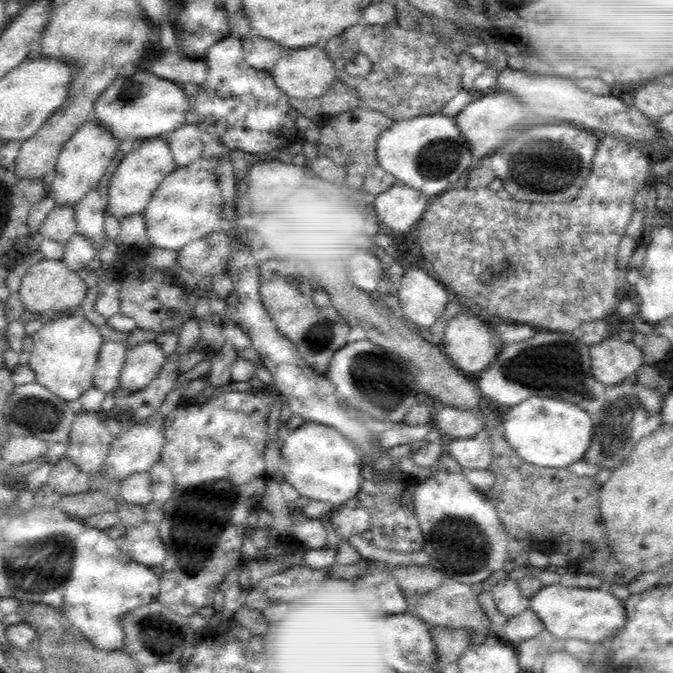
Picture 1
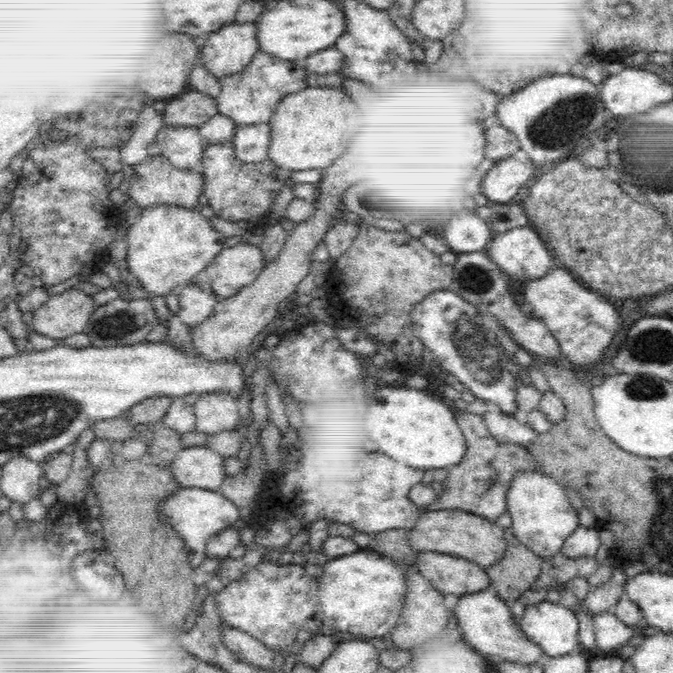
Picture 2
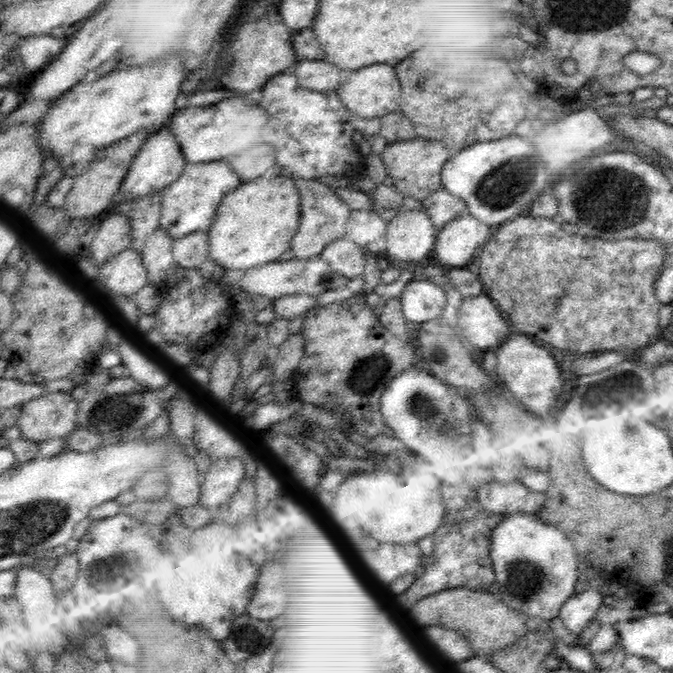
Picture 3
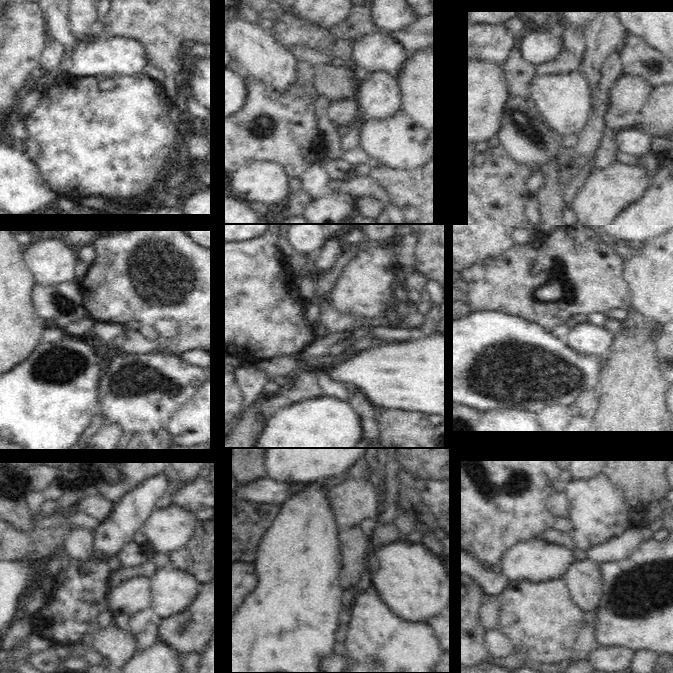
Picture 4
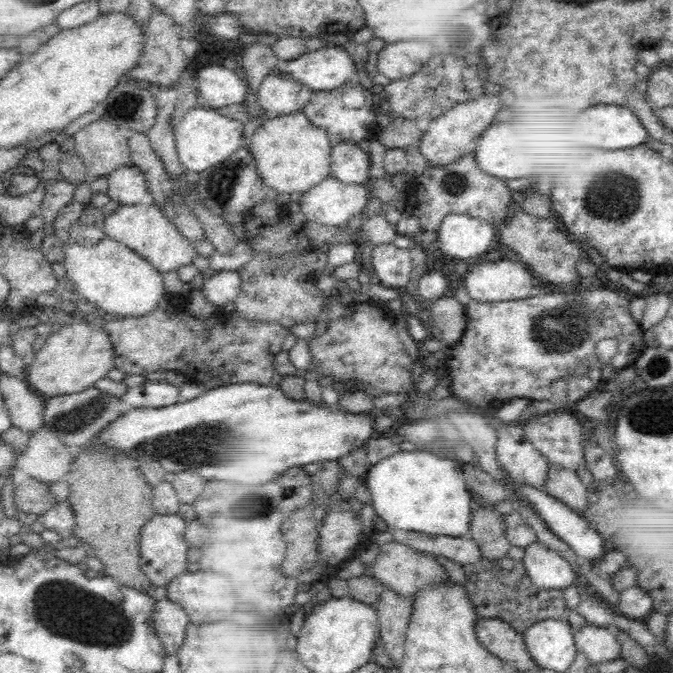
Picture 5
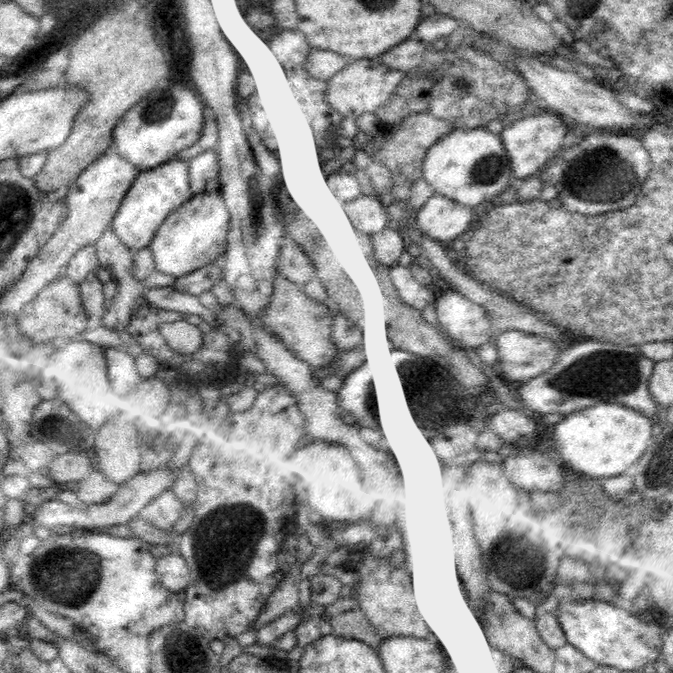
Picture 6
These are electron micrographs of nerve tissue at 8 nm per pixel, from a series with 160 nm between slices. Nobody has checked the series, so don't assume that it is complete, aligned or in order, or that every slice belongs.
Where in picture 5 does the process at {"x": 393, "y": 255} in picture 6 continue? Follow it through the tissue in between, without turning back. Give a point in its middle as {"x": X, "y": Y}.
{"x": 452, "y": 136}

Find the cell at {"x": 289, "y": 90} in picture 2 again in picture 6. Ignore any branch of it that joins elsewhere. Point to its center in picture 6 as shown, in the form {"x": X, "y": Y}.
{"x": 153, "y": 196}

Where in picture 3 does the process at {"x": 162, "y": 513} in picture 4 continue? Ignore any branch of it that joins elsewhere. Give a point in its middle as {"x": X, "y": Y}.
{"x": 537, "y": 565}

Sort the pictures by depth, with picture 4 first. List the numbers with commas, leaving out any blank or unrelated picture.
4, 5, 2, 3, 1, 6

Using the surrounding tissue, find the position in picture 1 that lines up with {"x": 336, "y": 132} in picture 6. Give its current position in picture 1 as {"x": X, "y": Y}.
{"x": 279, "y": 126}

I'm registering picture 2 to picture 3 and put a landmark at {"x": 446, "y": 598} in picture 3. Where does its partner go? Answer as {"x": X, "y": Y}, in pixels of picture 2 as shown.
{"x": 447, "y": 522}

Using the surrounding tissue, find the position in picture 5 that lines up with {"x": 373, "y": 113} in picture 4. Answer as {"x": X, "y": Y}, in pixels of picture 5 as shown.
{"x": 361, "y": 164}

